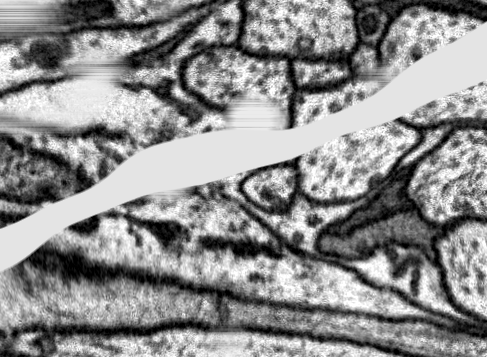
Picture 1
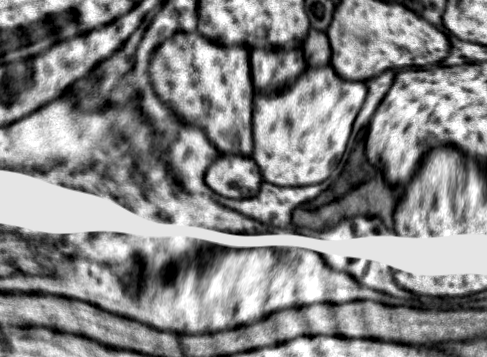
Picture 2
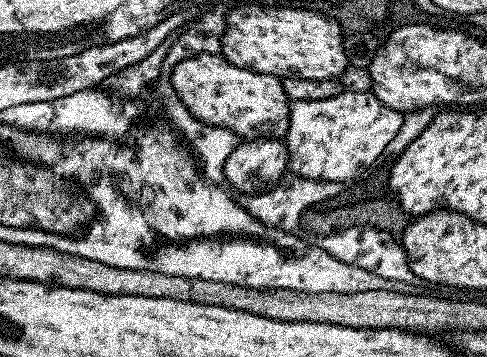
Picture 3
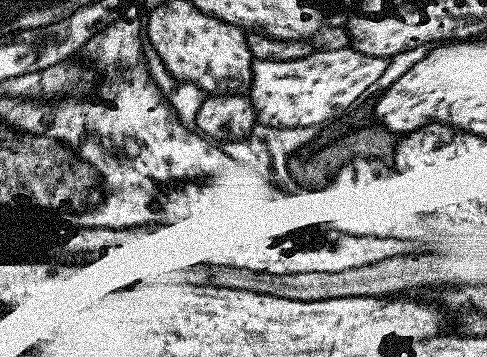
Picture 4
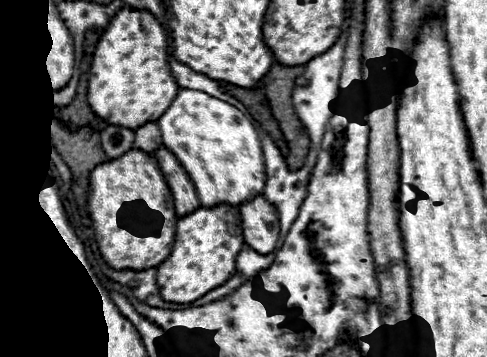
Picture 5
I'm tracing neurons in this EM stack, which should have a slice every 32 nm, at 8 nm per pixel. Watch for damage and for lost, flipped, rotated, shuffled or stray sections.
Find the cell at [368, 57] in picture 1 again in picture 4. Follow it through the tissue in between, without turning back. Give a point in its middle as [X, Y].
[328, 40]

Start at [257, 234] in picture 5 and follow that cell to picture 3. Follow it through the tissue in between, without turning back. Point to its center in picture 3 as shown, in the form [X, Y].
[260, 165]

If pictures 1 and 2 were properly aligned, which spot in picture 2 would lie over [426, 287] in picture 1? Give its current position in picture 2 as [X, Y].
[374, 272]

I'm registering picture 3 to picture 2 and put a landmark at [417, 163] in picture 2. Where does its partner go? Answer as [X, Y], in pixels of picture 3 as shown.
[429, 212]

